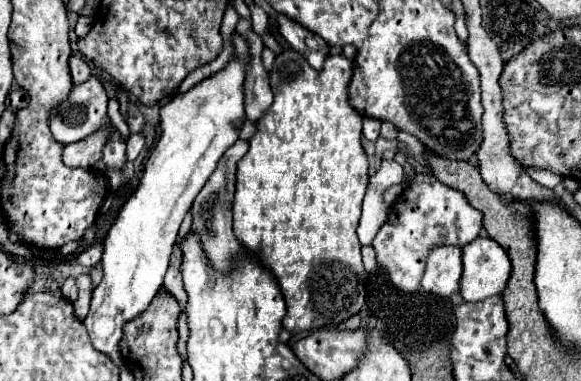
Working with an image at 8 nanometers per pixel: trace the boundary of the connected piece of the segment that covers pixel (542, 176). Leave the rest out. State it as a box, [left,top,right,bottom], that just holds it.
[527,167,563,189]

